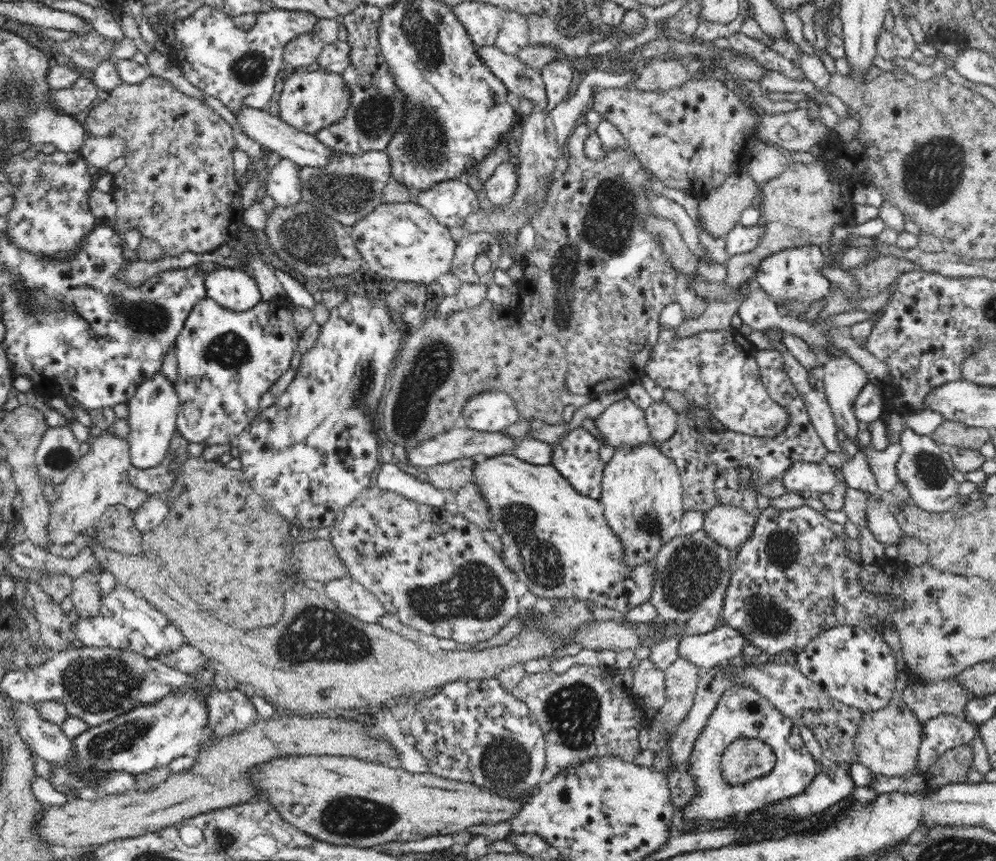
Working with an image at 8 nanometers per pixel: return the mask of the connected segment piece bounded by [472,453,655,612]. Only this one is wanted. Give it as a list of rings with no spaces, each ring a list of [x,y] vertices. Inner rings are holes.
[[[512,453],[478,457],[473,468],[472,482],[476,483],[476,487],[488,501],[493,530],[502,542],[502,554],[506,557],[507,565],[510,565],[516,579],[526,584],[532,594],[547,599],[592,600],[592,604],[598,607],[607,606],[620,612],[636,608],[634,602],[642,604],[649,600],[648,588],[652,588],[655,572],[653,561],[639,564],[634,570],[628,567],[624,561],[624,545],[610,529],[602,503],[599,499],[582,496],[554,466],[530,464],[514,457]],[[628,590],[630,594],[626,602],[632,604],[614,604],[614,594],[616,598],[626,598]]]

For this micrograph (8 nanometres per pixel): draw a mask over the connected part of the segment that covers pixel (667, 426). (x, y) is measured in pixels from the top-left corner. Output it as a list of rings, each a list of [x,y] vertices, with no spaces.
[[[653,401],[645,411],[645,420],[649,427],[652,442],[661,444],[674,436],[679,424],[679,414],[665,401]]]

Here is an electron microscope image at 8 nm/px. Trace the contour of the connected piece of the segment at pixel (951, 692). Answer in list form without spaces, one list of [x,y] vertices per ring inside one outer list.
[[[956,676],[954,678],[928,682],[921,685],[907,684],[906,688],[902,690],[900,697],[912,709],[914,716],[921,724],[940,715],[965,716],[963,712],[966,701],[968,700],[967,690],[962,685],[958,685]]]

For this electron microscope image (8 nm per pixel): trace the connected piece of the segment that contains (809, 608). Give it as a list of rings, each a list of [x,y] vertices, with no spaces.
[[[770,505],[761,510],[756,516],[755,522],[756,526],[754,526],[750,538],[742,543],[738,549],[731,551],[730,580],[727,584],[725,595],[723,596],[723,610],[721,615],[726,625],[738,630],[740,634],[744,635],[744,638],[749,644],[756,646],[758,650],[762,650],[764,659],[786,658],[791,656],[796,650],[805,647],[815,636],[818,636],[821,632],[832,627],[861,625],[866,628],[876,628],[880,620],[884,620],[884,618],[892,612],[892,595],[878,595],[878,593],[872,593],[872,591],[868,591],[868,589],[862,587],[862,583],[860,583],[862,563],[853,560],[848,555],[846,544],[849,537],[846,535],[843,524],[834,523],[826,519],[824,514],[818,513],[818,511],[808,507],[808,505],[789,510],[778,509]]]

